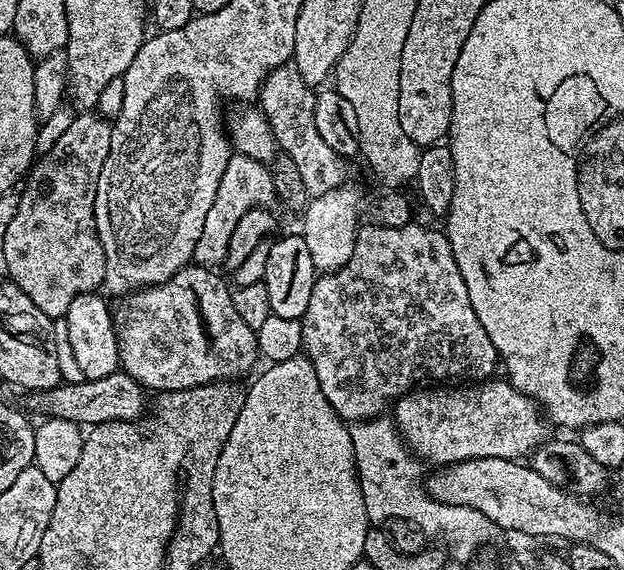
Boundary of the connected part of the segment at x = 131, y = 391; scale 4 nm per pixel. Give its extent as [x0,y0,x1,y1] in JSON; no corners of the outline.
[35,369,146,425]

